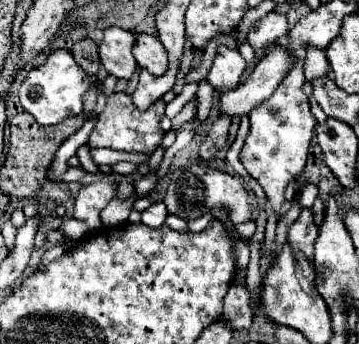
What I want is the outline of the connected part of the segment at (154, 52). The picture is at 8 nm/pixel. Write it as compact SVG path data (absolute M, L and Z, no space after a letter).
M133 33L135 43L133 43L133 57L137 63L147 69L153 75L163 75L167 69L167 51L159 43L155 35L149 33Z

